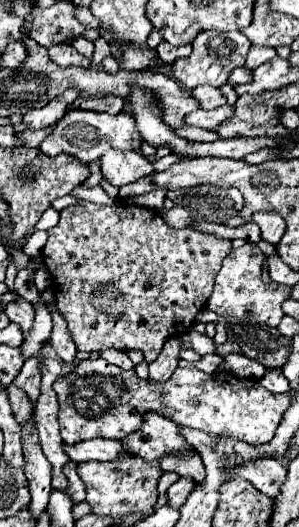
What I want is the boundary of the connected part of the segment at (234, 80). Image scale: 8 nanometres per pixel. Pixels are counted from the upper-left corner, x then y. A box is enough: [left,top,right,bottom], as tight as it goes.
[228,67,252,87]

